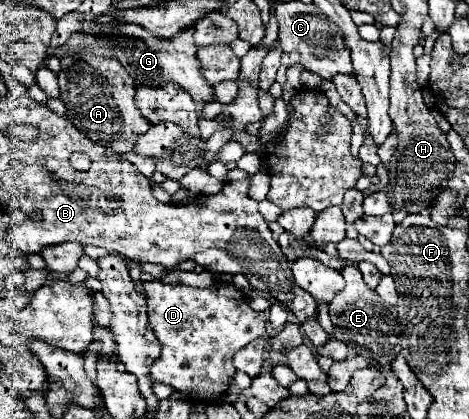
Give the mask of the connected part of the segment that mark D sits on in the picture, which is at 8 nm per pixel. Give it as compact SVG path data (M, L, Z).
M158 279L144 283L148 303L148 327L160 341L162 353L152 363L154 381L168 383L184 393L192 403L216 403L228 389L230 377L236 373L232 357L254 339L276 335L268 325L268 311L250 309L242 291L234 285L216 283L212 287L170 285Z

